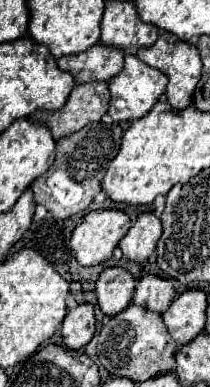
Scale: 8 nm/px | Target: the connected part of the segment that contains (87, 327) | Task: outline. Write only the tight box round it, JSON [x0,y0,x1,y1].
[61,303,95,351]

